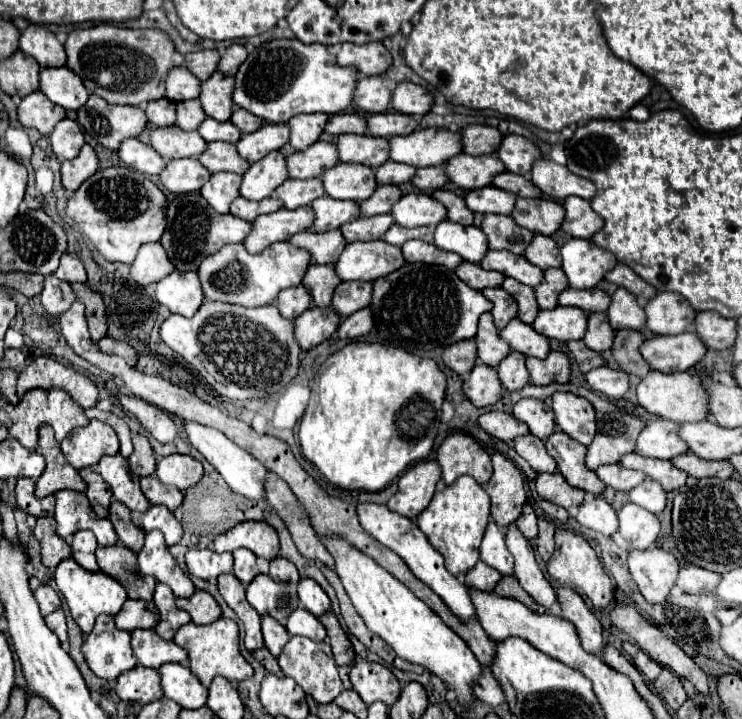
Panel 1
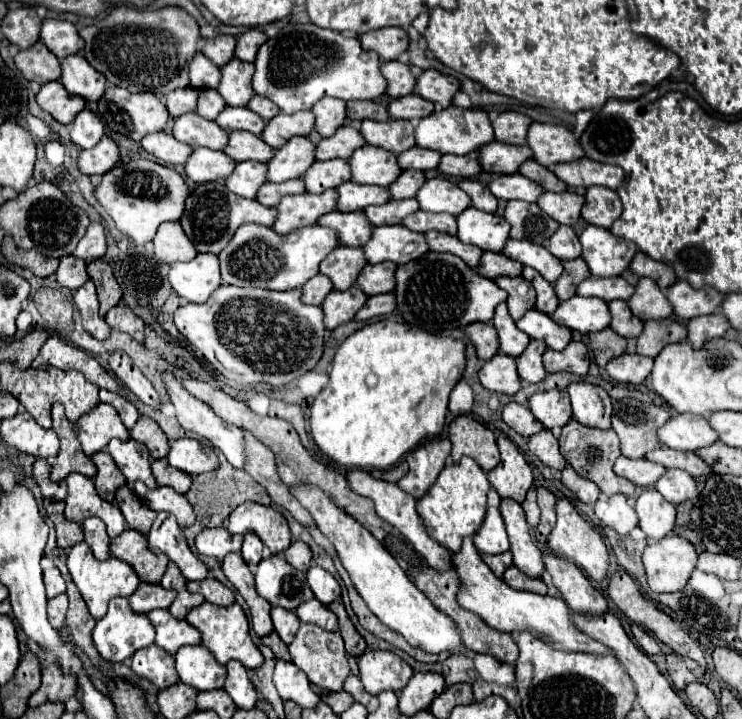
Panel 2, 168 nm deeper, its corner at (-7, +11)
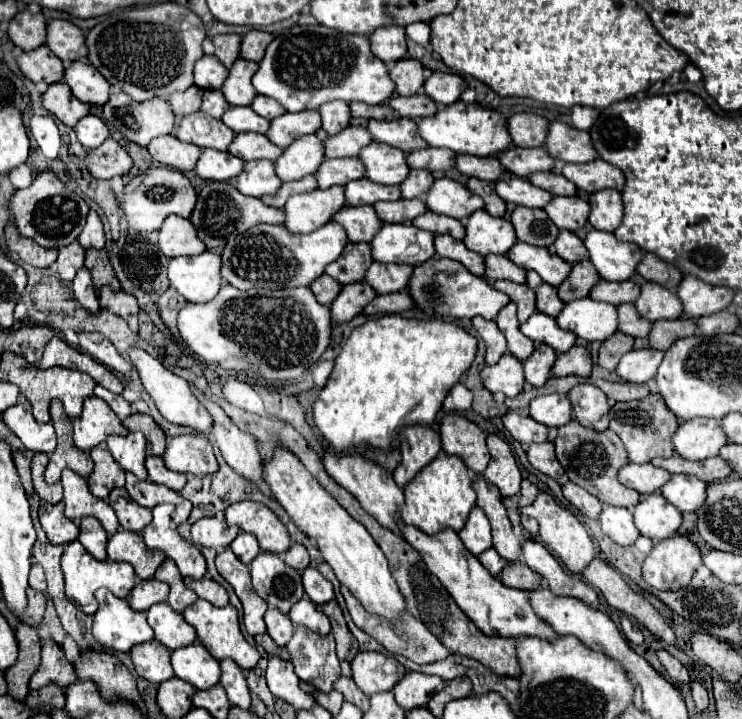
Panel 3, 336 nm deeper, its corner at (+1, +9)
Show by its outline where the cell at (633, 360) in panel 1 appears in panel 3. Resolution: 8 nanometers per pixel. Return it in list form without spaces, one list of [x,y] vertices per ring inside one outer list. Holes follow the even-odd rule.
[[[674,319],[674,321],[654,321],[650,335],[648,335],[648,347],[656,351],[666,351],[670,343],[682,337],[696,335],[696,323],[694,319]]]

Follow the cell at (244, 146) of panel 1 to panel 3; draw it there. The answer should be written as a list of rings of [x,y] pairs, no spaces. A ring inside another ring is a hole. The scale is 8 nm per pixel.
[[[298,111],[298,113],[284,113],[270,123],[266,137],[278,145],[288,147],[294,139],[314,133],[320,127],[320,113],[318,111]]]

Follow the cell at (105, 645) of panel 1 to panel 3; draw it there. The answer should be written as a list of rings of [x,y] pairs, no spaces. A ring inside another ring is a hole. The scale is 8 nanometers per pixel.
[[[98,589],[96,599],[100,609],[94,615],[92,635],[100,647],[130,651],[134,645],[154,639],[146,615],[132,611],[126,599],[114,597],[108,589]]]

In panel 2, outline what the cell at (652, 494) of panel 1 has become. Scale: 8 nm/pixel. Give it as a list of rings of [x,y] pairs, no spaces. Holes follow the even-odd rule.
[[[668,469],[658,479],[654,489],[658,493],[662,493],[662,497],[666,497],[666,501],[676,503],[676,505],[684,503],[684,501],[696,501],[700,495],[694,477],[682,469]]]

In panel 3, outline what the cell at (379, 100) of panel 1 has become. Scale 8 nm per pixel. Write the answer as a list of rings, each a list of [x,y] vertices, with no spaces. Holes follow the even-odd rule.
[[[400,59],[390,69],[390,77],[396,83],[398,95],[414,95],[424,85],[424,67],[416,59]]]

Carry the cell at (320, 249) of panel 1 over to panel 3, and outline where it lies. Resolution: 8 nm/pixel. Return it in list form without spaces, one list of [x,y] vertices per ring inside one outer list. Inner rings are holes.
[[[342,207],[332,221],[340,223],[346,231],[350,243],[368,243],[376,231],[382,227],[382,221],[376,217],[374,207]]]

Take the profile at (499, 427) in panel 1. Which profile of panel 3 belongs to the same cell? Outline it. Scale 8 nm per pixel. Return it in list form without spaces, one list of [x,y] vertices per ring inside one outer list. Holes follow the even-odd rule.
[[[508,411],[506,415],[502,415],[502,423],[508,429],[508,433],[520,441],[520,443],[542,443],[546,441],[546,425],[534,421],[532,417],[524,417],[516,411]]]

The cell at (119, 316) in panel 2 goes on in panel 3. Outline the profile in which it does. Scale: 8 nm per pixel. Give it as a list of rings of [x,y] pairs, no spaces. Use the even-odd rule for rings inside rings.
[[[102,287],[100,291],[100,309],[114,311],[114,315],[124,317],[130,331],[138,333],[138,301],[124,291],[110,291],[110,287]]]

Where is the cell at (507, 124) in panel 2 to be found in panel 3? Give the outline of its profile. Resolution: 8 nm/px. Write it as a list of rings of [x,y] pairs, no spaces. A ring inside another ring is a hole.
[[[516,113],[508,117],[506,127],[514,147],[540,147],[546,139],[548,121],[536,113]]]

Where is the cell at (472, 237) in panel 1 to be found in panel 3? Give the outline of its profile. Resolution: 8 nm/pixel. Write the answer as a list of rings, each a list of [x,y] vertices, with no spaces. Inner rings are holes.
[[[484,209],[474,211],[466,219],[464,227],[466,227],[466,235],[462,239],[464,245],[480,255],[506,253],[516,243],[512,223],[506,219],[496,219],[488,215]]]

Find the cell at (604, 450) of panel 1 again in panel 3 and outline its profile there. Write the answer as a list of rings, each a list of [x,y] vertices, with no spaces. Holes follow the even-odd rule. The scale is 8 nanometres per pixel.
[[[648,395],[638,401],[616,403],[608,415],[610,415],[610,429],[622,439],[628,459],[632,463],[648,463],[654,457],[670,457],[674,453],[670,435],[676,431],[678,421],[674,413],[666,407],[662,395]]]

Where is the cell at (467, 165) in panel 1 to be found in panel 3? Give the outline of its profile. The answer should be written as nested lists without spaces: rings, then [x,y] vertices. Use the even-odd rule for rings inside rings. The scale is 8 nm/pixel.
[[[506,149],[502,153],[498,153],[498,161],[506,167],[506,171],[518,175],[518,177],[526,177],[534,171],[550,171],[554,165],[554,159],[542,149]]]

